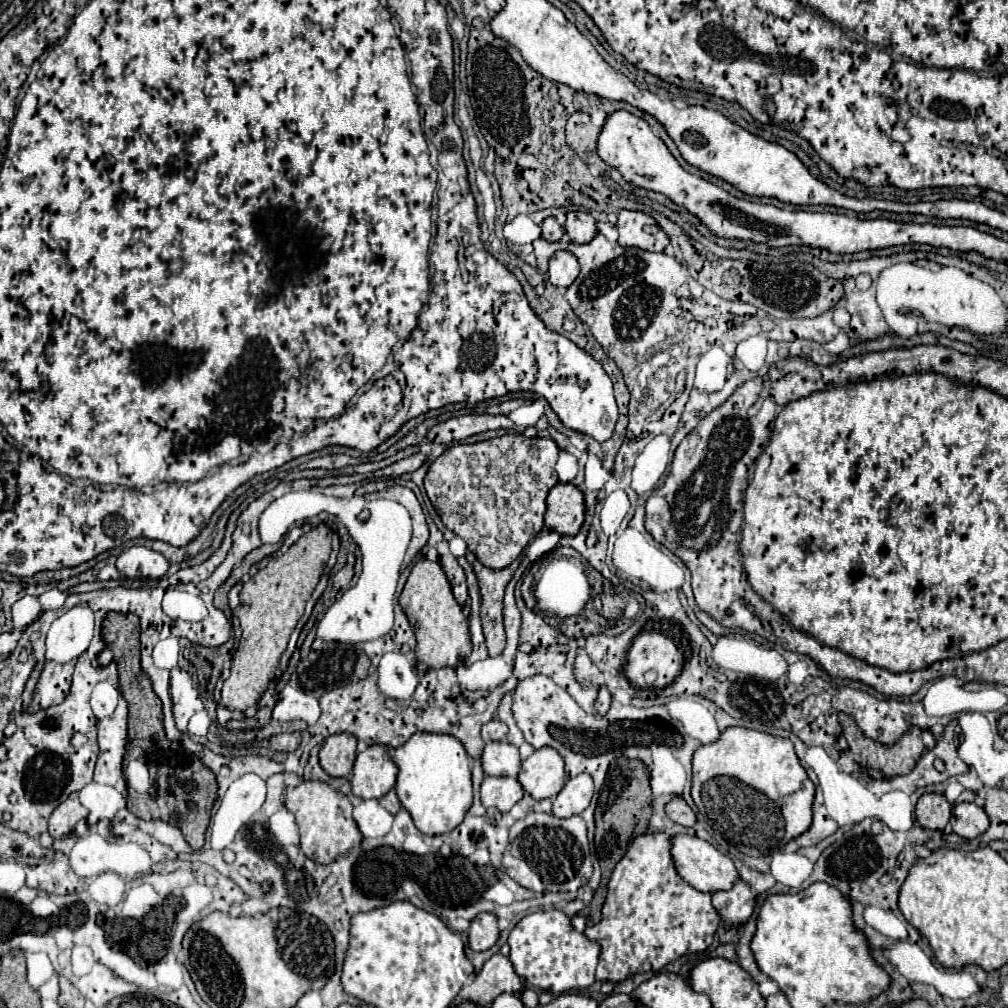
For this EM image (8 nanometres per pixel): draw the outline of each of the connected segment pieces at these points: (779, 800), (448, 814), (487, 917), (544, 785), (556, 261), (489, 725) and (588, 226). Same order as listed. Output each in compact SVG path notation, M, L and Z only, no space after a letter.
M726 728L712 744L696 748L692 758L692 798L698 810L710 820L710 826L722 834L726 842L746 856L762 856L784 846L792 838L806 832L812 824L814 784L802 768L794 746L788 738L756 732L748 728Z
M416 732L392 750L392 760L398 766L396 792L400 792L402 806L410 812L422 834L446 834L464 820L472 804L472 774L470 756L460 740L448 734Z
M482 912L478 914L472 924L470 924L470 930L468 930L468 942L470 942L470 948L480 952L480 950L488 950L496 944L500 936L500 930L498 930L498 918L496 914L492 912Z
M538 748L522 762L518 780L534 800L556 796L566 780L564 760L554 748Z
M556 252L550 260L550 270L548 270L548 280L558 286L558 288L568 288L576 276L580 272L580 266L578 266L578 260L572 252Z
M490 720L482 726L482 738L484 742L492 742L492 740L504 740L508 734L508 726L502 720Z
M568 212L566 220L566 234L576 244L588 244L598 234L596 220L590 212Z

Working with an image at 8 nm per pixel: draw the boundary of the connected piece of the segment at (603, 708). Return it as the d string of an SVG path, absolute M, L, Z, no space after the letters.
M602 686L600 690L598 690L598 698L596 698L596 710L598 710L598 714L606 714L608 712L608 708L610 708L610 702L612 702L612 696L610 696L610 690L606 688L606 686Z

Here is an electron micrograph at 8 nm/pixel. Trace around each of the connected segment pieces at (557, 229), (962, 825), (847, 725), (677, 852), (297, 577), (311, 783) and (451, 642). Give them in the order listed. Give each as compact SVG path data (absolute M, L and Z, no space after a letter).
M546 218L542 222L542 238L546 238L548 242L558 242L564 236L564 228L558 224L556 218Z
M974 802L956 804L952 810L952 830L962 838L976 838L988 830L988 814Z
M840 712L840 714L838 714L838 720L840 720L840 724L842 724L842 734L844 734L844 738L846 738L848 746L850 746L850 752L854 754L856 762L862 764L862 766L874 766L874 768L878 768L884 776L908 774L908 772L914 768L914 764L918 762L918 758L922 756L922 752L924 752L922 730L916 728L916 726L908 728L908 732L904 732L904 736L902 736L896 744L880 744L880 742L876 742L876 740L866 738L866 736L860 732L860 728L858 728L858 724L854 722L852 716Z
M676 834L670 838L670 854L676 866L676 872L680 874L682 880L686 880L692 888L700 890L700 892L718 892L718 890L728 890L732 888L732 884L738 880L738 872L732 864L732 860L718 852L712 844L696 838L696 836L688 836L688 834Z
M320 524L308 534L300 536L300 540L292 544L286 554L282 554L280 558L272 558L266 568L258 570L244 582L240 592L240 606L234 610L234 616L240 620L244 634L238 642L236 656L232 658L230 678L224 682L220 706L244 712L258 702L260 694L274 678L280 656L286 650L290 634L304 614L306 600L312 596L320 580L330 552L332 532L326 524Z
M304 780L298 786L286 788L286 808L296 816L296 824L300 826L300 848L302 852L322 864L332 862L336 856L344 854L348 848L360 844L362 834L352 818L350 800L334 790L328 782L322 780Z
M418 560L408 576L408 582L400 594L400 606L404 608L410 626L416 634L416 658L418 662L424 662L428 668L444 668L464 662L464 658L472 652L472 642L468 634L468 618L464 616L460 604L456 602L452 588L448 584L448 578L444 576L444 570L438 562L430 560Z

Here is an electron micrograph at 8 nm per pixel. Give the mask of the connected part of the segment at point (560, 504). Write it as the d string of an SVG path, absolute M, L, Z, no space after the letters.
M570 482L556 484L546 498L546 506L548 508L546 508L544 522L550 530L560 532L562 536L578 534L586 512L584 494L580 492L578 486Z

